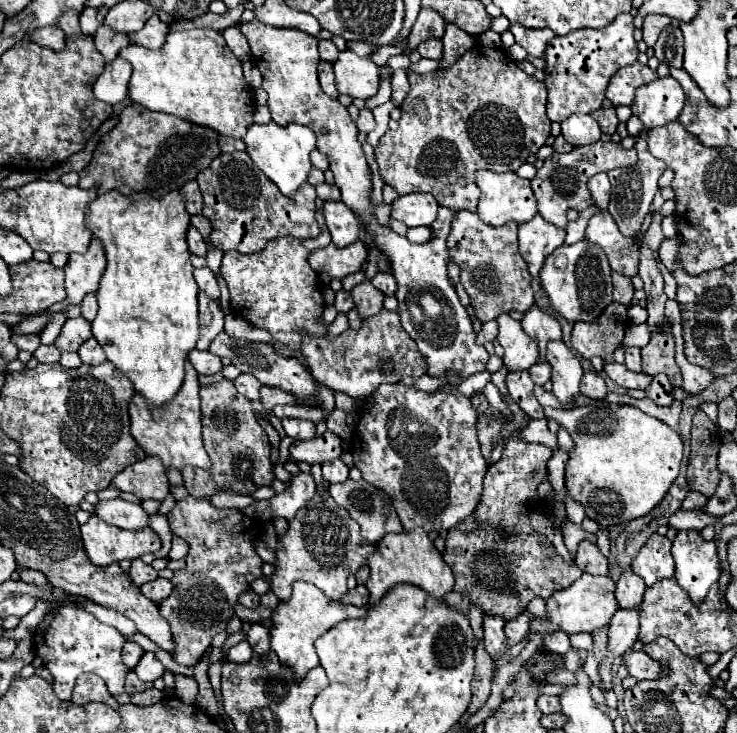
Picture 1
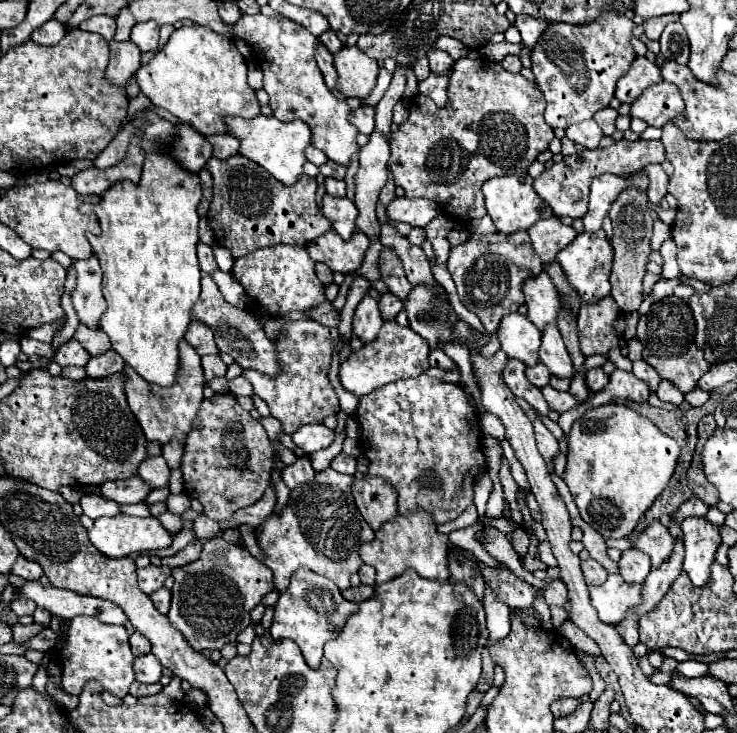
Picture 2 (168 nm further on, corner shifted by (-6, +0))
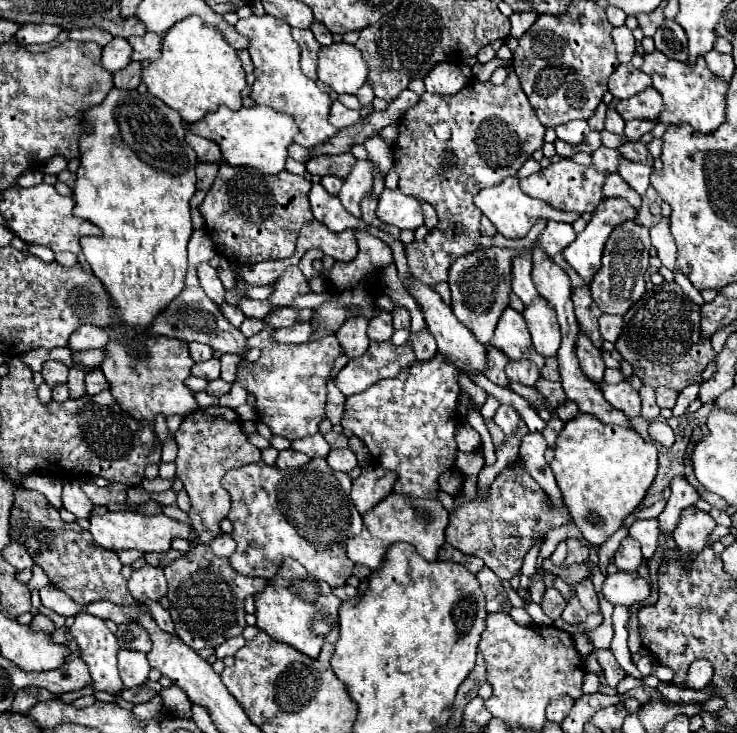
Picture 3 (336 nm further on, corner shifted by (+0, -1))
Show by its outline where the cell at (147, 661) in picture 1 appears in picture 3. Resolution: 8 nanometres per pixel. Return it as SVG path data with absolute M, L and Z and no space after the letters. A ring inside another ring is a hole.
M119 650L117 668L119 668L119 676L121 676L125 688L135 688L135 686L143 684L151 670L145 654L131 652L131 650Z

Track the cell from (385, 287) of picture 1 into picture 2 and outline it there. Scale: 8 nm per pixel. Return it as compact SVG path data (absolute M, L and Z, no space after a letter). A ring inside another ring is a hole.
M387 291L387 293L381 295L381 299L379 299L379 311L381 311L383 319L395 319L395 315L401 309L403 309L403 301L397 295L393 295L391 291Z

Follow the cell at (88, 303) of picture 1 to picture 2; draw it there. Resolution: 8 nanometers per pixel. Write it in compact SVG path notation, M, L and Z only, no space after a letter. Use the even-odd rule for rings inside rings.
M79 323L75 335L73 335L91 355L99 355L101 351L111 349L109 337L105 335L105 331L101 327L87 327L83 323Z

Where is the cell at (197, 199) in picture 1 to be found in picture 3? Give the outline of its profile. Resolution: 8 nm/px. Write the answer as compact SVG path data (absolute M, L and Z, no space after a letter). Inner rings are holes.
M219 162L197 164L197 168L195 168L195 174L197 174L197 192L191 198L191 208L197 208L203 202L207 190L211 188L211 184L213 184L213 180L217 176L217 170L219 170Z

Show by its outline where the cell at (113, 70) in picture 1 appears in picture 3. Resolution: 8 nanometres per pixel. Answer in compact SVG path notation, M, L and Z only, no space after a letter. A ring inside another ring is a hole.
M113 38L111 44L107 44L103 48L101 64L109 72L123 70L131 62L131 52L133 52L133 48L131 48L131 44L125 38Z

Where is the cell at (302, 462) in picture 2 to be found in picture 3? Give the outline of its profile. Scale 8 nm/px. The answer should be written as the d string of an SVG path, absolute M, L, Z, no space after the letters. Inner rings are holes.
M287 448L287 450L279 452L279 458L277 458L279 468L301 468L307 462L309 462L309 456L301 454L301 452L295 452L293 448Z

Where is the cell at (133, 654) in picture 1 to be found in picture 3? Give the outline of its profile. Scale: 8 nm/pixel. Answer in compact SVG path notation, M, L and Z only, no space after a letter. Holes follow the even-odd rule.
M127 622L127 624L119 624L117 632L115 632L119 646L127 648L127 650L137 650L147 654L151 650L151 638L147 634L147 630L135 622Z

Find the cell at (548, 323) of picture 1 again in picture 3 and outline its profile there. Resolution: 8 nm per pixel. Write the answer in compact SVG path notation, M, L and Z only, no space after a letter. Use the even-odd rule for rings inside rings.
M531 252L517 254L513 258L513 292L523 300L523 304L531 304L537 294L531 280Z

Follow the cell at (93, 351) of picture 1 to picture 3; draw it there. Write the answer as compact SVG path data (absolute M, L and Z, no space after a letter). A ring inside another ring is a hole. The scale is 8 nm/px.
M99 368L93 370L93 372L89 372L85 376L85 384L87 384L87 394L89 396L95 396L95 394L99 394L99 392L103 392L103 390L109 388L109 384L107 384L103 372L99 372Z

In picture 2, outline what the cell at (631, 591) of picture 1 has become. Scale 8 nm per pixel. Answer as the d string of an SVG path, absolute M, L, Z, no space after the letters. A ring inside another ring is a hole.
M627 549L621 555L619 561L619 575L627 581L627 583L643 583L645 577L651 571L651 563L649 557L641 555L641 551L637 549Z

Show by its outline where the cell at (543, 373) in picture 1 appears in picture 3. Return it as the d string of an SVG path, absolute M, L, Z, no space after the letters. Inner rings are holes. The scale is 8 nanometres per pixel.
M509 360L509 364L505 366L505 374L509 380L521 382L525 386L533 386L539 378L539 370L531 360Z

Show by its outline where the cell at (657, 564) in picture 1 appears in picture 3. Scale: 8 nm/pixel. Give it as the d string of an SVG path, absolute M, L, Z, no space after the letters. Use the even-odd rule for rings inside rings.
M655 518L649 520L635 520L629 528L629 534L641 544L643 558L649 560L657 548L657 538L659 538L659 522Z

